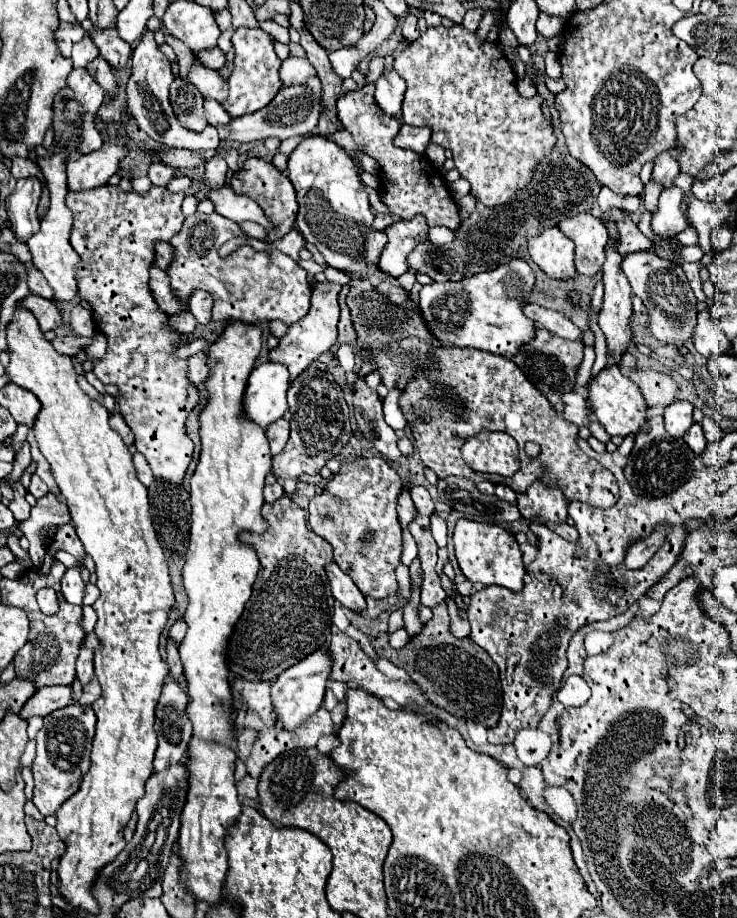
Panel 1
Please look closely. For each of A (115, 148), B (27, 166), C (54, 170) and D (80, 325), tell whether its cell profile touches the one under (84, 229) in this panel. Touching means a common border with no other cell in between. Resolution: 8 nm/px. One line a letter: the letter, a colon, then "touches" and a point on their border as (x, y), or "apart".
A: touches (87, 189)
B: apart
C: touches (70, 242)
D: touches (92, 317)

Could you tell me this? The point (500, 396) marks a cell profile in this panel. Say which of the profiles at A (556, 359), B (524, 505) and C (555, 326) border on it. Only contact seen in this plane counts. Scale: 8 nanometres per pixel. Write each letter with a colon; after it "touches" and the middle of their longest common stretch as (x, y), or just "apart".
A: touches (526, 376)
B: touches (547, 488)
C: apart

